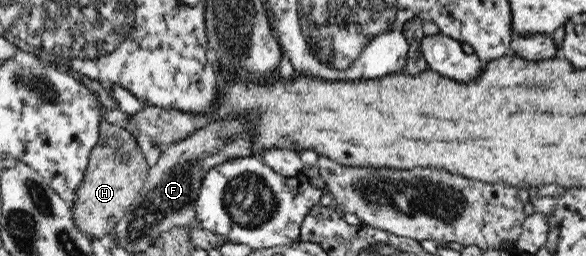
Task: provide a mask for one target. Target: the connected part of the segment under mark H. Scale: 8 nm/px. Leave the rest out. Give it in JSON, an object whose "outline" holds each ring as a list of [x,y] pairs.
{"outline":[[[101,121],[97,142],[89,153],[81,182],[77,185],[71,216],[77,230],[83,231],[90,240],[99,240],[114,232],[116,224],[133,205],[134,198],[143,188],[148,170],[138,141],[124,127]]]}

